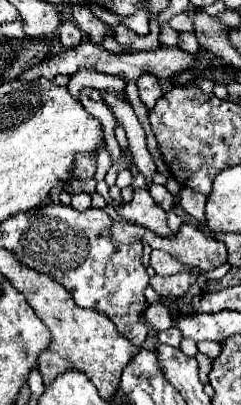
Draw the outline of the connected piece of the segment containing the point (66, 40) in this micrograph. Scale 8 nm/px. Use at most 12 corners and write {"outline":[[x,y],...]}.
{"outline":[[72,20],[58,28],[62,46],[74,48],[82,32]]}

